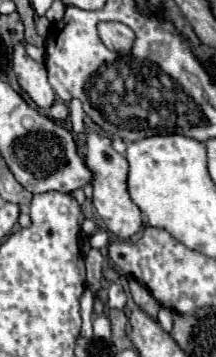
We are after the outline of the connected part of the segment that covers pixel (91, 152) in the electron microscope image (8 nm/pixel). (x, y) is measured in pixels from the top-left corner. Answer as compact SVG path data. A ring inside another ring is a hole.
M88 133L86 135L86 165L92 171L92 185L94 185L94 205L98 215L102 217L106 229L110 233L114 233L118 239L126 241L130 237L134 237L140 227L142 227L142 219L140 219L140 209L132 203L130 195L128 195L128 187L126 187L126 175L128 175L128 163L124 159L124 155L116 153L110 147L110 139L102 137L98 133Z

